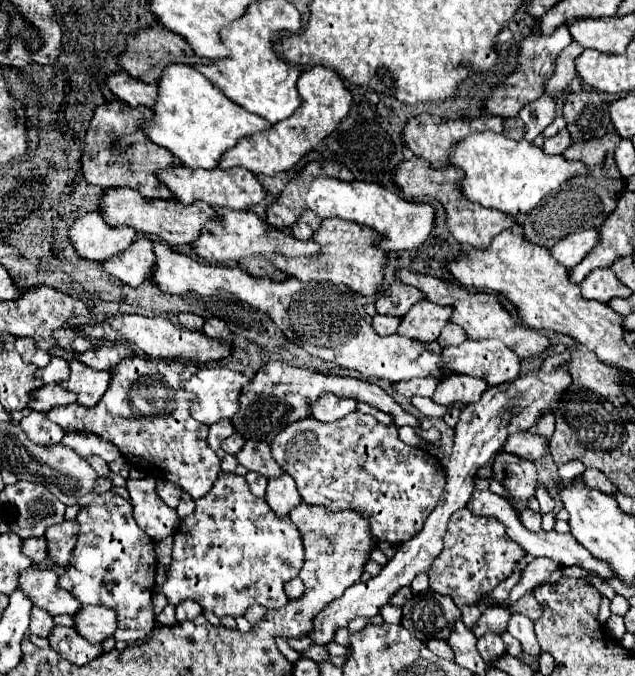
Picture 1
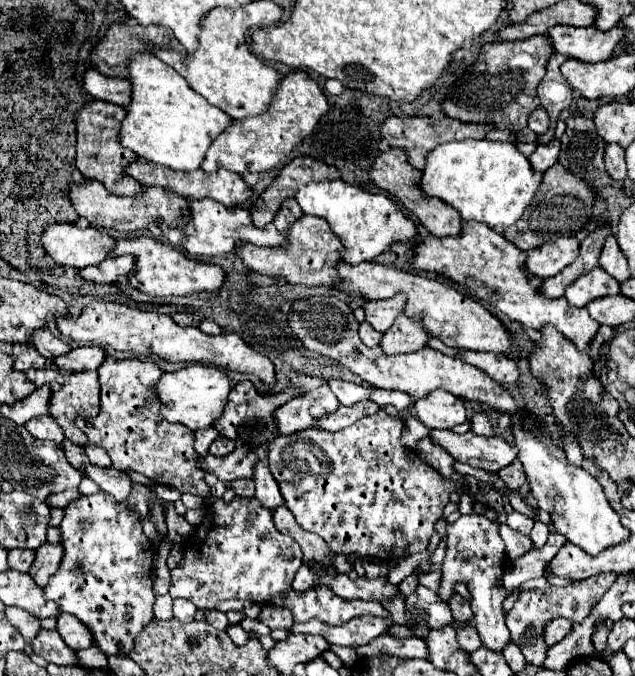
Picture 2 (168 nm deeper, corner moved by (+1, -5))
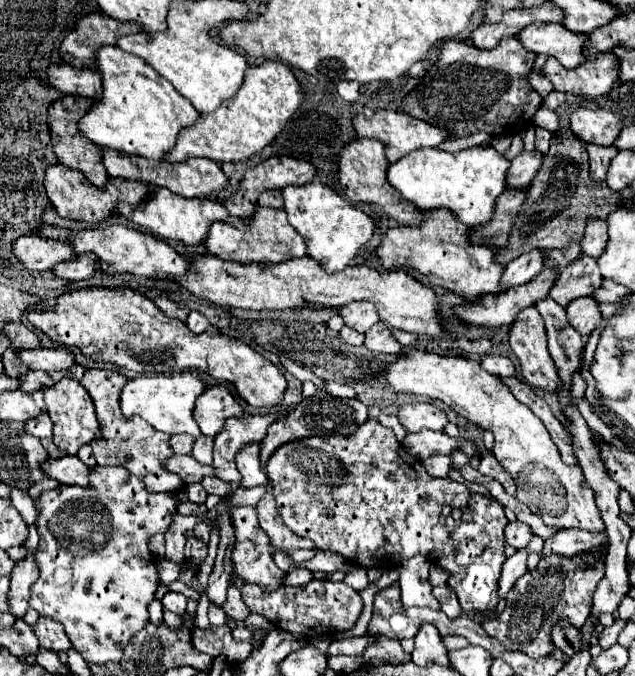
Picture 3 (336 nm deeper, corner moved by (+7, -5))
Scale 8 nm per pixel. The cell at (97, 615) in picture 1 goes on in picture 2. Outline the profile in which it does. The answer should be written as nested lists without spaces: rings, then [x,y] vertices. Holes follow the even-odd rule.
[[[61,613],[57,617],[57,631],[61,633],[61,637],[65,639],[65,643],[73,649],[87,649],[93,645],[93,635],[91,629],[79,621],[75,615],[69,613]]]

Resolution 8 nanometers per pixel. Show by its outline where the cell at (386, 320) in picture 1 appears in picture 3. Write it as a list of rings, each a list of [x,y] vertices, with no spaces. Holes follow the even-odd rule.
[[[343,327],[343,329],[339,331],[339,335],[341,335],[341,339],[343,339],[345,343],[349,343],[349,345],[355,345],[355,347],[361,347],[361,345],[363,345],[363,335],[357,333],[357,331],[353,331],[353,329],[349,329],[349,327]]]

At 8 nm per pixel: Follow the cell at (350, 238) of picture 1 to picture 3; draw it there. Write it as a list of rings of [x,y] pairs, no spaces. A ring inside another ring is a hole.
[[[255,207],[255,213],[247,221],[249,229],[241,231],[231,227],[229,223],[217,221],[211,225],[203,245],[215,257],[227,261],[259,261],[259,263],[281,263],[293,257],[303,257],[305,247],[303,239],[293,227],[287,223],[287,213],[283,209],[269,209],[269,207]]]

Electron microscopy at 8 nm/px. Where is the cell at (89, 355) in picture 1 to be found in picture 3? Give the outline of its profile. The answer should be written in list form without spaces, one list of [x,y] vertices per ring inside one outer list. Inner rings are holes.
[[[23,349],[19,351],[21,363],[25,363],[29,369],[37,371],[69,371],[75,365],[75,355],[69,349]]]

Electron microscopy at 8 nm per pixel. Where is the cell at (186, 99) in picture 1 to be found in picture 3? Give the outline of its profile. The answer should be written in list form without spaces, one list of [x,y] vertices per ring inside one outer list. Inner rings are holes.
[[[103,45],[95,53],[95,63],[101,75],[103,95],[79,119],[79,133],[99,147],[111,147],[145,159],[165,159],[179,131],[195,123],[199,111],[137,55],[125,53],[115,45]]]

